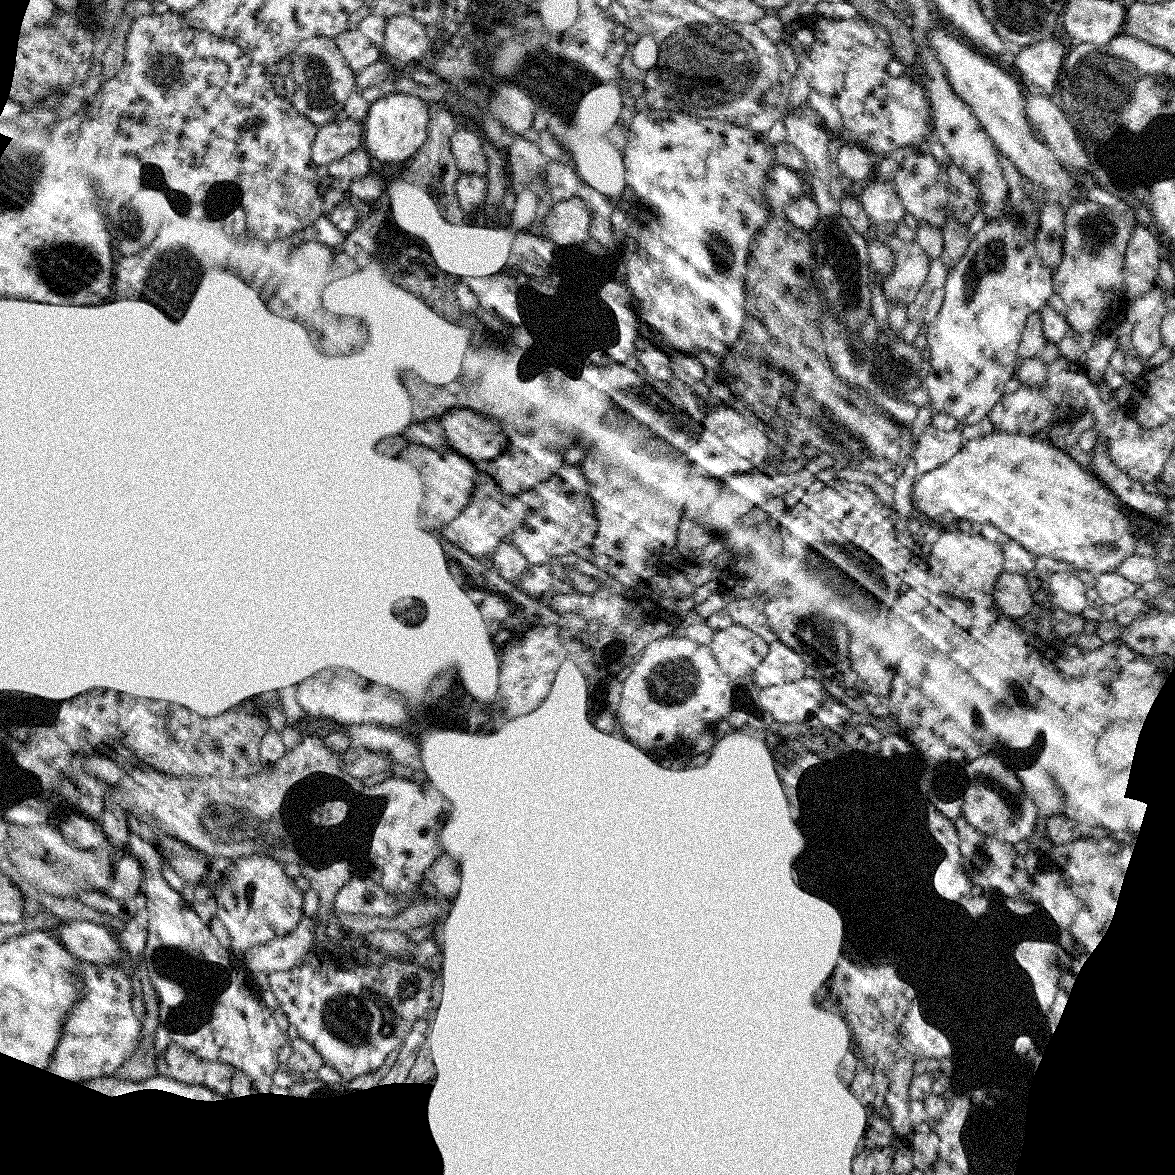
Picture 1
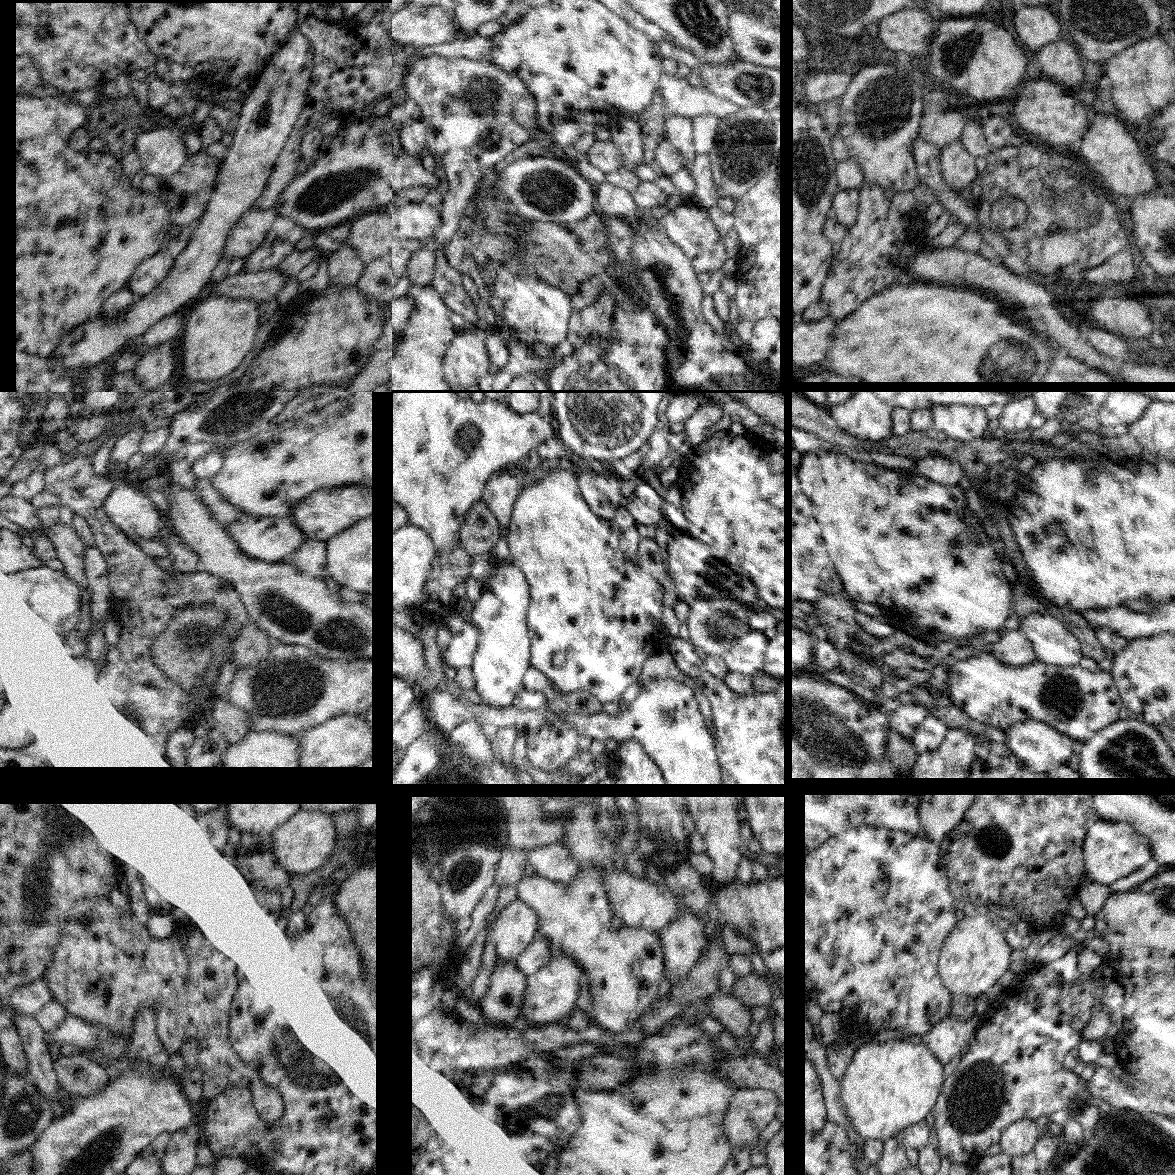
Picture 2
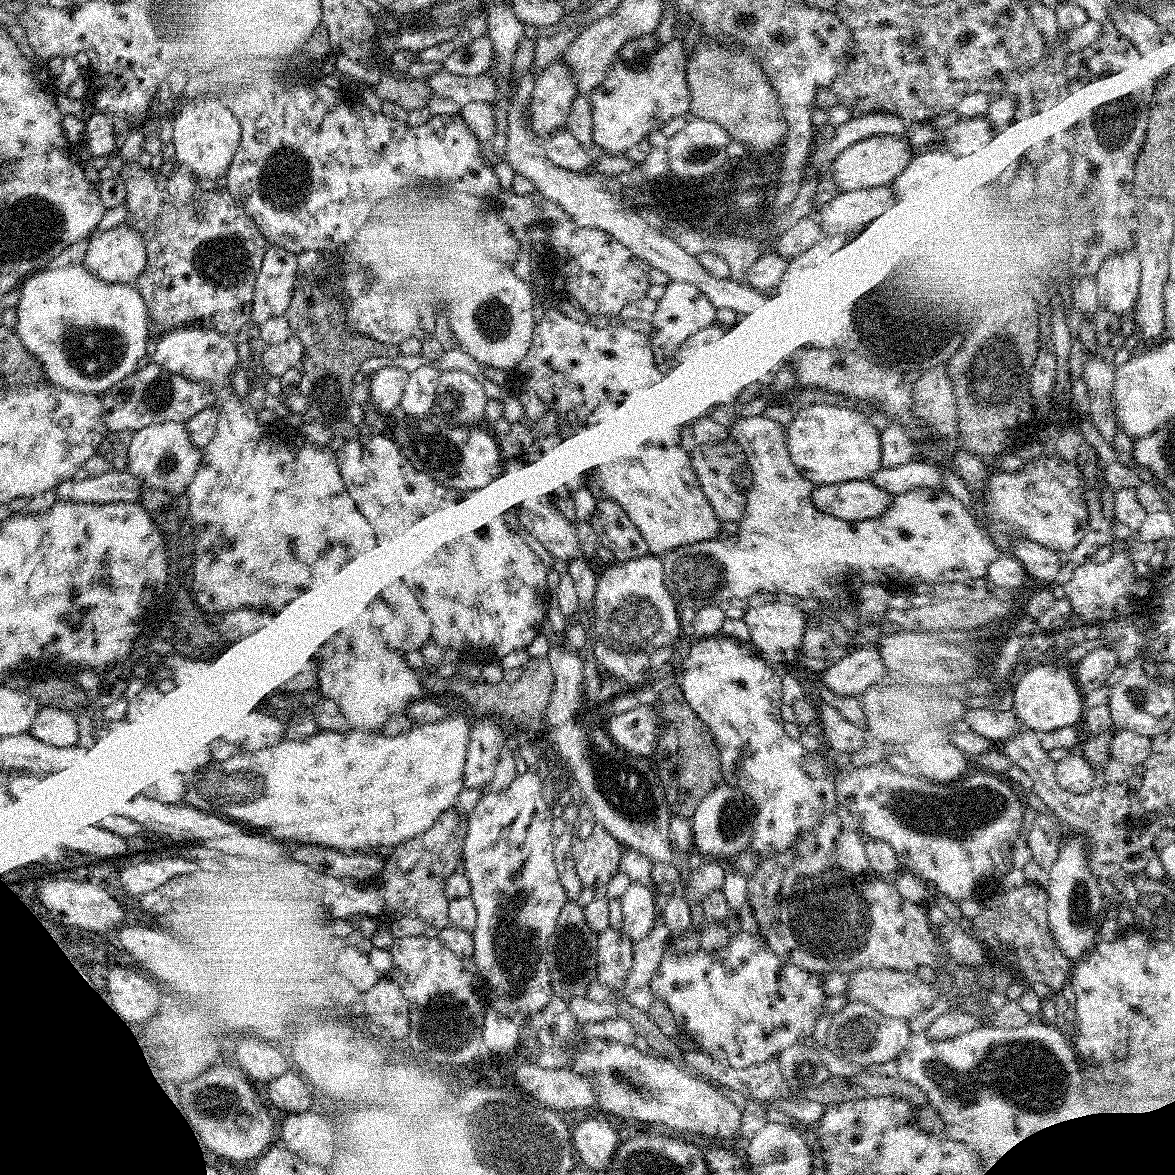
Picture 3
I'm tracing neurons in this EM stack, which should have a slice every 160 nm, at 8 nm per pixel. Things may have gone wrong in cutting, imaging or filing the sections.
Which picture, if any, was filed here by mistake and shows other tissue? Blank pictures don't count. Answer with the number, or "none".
none

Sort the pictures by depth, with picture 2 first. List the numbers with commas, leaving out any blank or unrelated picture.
2, 3, 1

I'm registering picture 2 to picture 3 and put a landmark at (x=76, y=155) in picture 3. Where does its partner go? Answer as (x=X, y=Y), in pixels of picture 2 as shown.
(x=1108, y=977)

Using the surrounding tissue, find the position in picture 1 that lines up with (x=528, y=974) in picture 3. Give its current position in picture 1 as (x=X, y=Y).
(x=1005, y=216)

